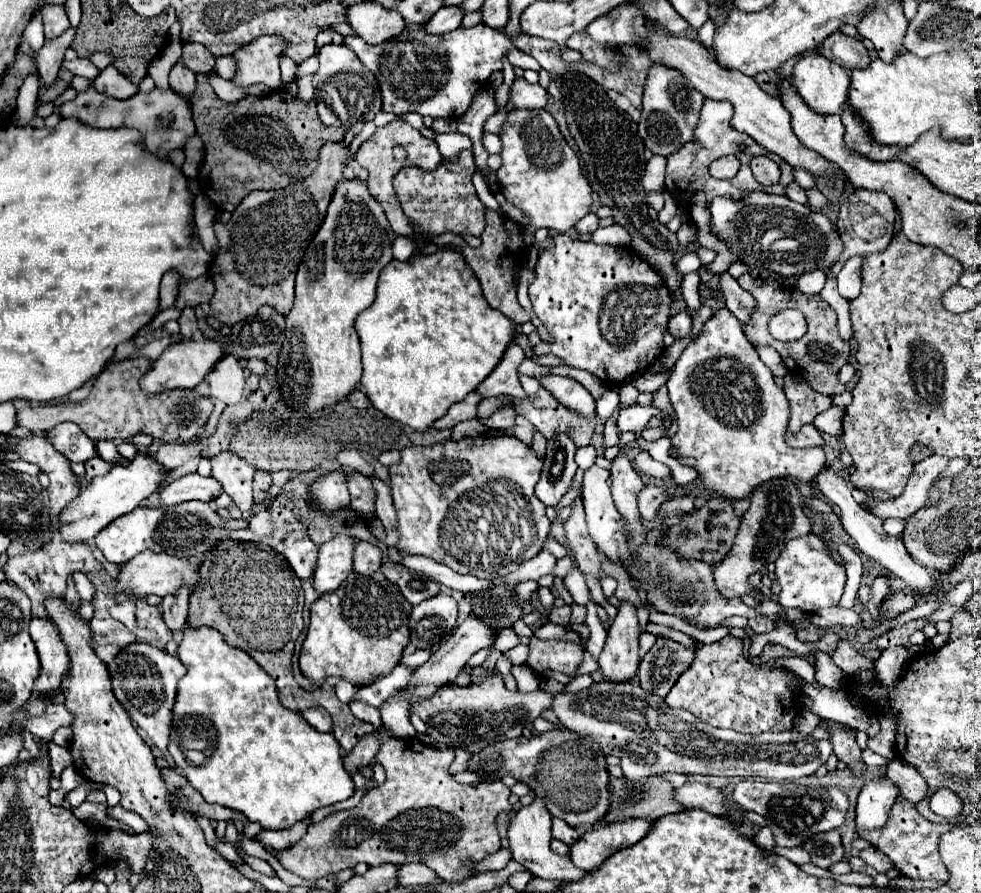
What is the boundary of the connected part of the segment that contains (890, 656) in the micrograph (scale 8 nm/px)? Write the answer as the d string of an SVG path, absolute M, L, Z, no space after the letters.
M889 647L889 649L885 649L883 655L875 663L877 679L883 685L891 685L895 679L901 677L907 661L909 661L907 647Z

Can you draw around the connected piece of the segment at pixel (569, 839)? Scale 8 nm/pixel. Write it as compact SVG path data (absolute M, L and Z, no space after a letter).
M553 817L553 837L559 839L559 841L563 841L563 843L569 845L569 847L579 839L577 831L575 831L571 825L567 825L565 821L555 819L555 817Z

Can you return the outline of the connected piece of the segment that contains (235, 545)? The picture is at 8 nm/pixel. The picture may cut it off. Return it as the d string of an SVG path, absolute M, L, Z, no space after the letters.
M221 541L217 543L205 557L201 565L201 577L203 577L203 589L201 593L193 593L189 597L189 619L187 623L193 627L209 625L217 629L223 639L231 647L239 647L247 651L265 673L269 673L275 679L279 701L293 711L305 711L315 705L323 705L331 711L333 717L339 717L335 723L335 729L339 733L333 733L339 739L339 745L345 755L351 753L355 743L361 739L361 735L371 733L375 727L359 721L347 703L331 703L331 693L317 689L313 693L303 691L297 687L293 673L291 673L291 657L293 647L303 631L303 587L301 579L289 569L289 563L281 553L275 553L267 545L249 543L249 541Z

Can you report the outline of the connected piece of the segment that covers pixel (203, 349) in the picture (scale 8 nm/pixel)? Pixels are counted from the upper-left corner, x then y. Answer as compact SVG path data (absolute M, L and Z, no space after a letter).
M185 339L179 343L171 343L163 355L155 361L153 369L143 375L141 389L145 393L161 393L165 389L193 389L203 377L215 367L215 363L225 355L225 343L219 339Z

